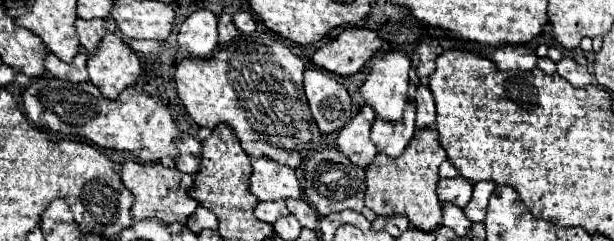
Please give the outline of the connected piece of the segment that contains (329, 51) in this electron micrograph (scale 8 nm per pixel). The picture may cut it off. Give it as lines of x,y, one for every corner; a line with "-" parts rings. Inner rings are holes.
349,27
343,29
333,41
319,47
311,61
317,67
337,75
353,75
375,55
379,47
381,39
375,31

